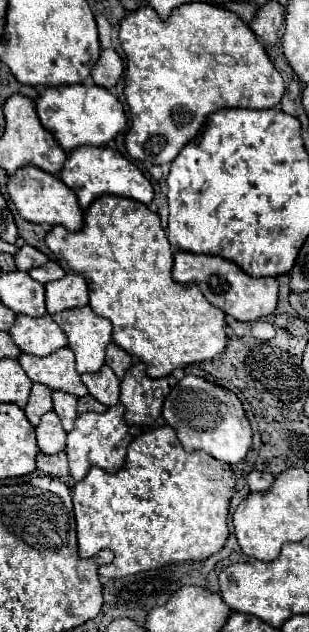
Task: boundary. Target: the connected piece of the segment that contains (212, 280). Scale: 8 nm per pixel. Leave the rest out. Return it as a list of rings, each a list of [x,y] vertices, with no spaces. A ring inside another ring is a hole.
[[[177,251],[175,265],[173,265],[173,279],[177,283],[195,283],[199,285],[201,293],[207,297],[209,303],[219,307],[223,313],[233,315],[237,321],[257,321],[259,317],[271,315],[277,307],[279,283],[273,277],[255,279],[243,273],[235,263],[215,257],[215,255],[195,255]]]

